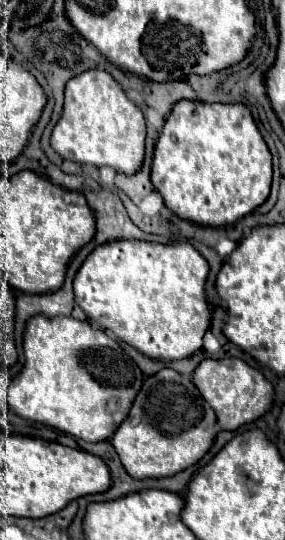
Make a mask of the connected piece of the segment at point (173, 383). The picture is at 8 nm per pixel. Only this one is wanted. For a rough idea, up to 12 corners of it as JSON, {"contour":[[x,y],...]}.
{"contour":[[173,369],[143,381],[111,441],[133,479],[195,465],[215,411]]}

